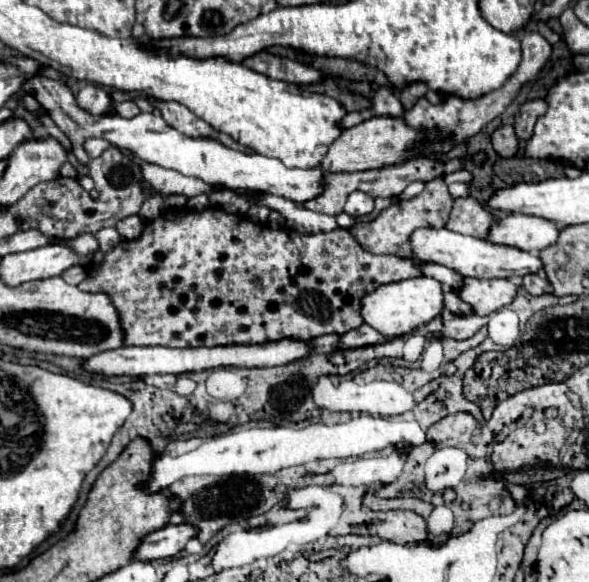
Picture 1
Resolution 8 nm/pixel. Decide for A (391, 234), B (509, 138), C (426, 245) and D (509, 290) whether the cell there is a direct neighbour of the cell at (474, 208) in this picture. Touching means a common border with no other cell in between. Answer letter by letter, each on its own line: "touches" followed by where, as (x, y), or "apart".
A: touches (449, 213)
B: apart
C: touches (465, 234)
D: apart

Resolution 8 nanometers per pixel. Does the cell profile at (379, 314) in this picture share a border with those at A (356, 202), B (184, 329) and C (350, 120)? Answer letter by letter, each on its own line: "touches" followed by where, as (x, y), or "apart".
A: apart
B: touches (382, 286)
C: apart

